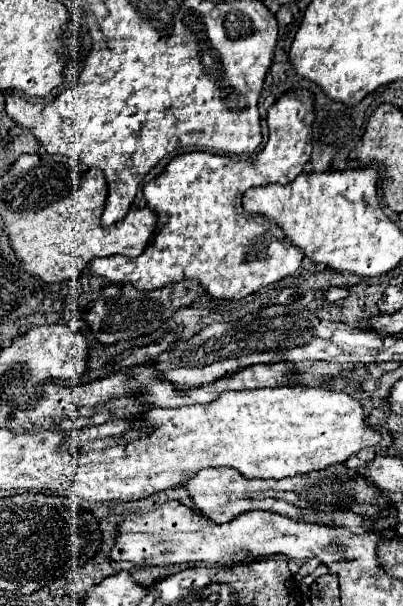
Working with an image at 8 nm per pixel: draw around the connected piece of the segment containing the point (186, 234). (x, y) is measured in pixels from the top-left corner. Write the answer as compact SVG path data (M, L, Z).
M290 89L288 93L284 93L268 109L266 121L270 127L270 139L266 147L256 155L238 159L206 151L194 151L174 157L168 163L168 171L158 175L144 187L148 207L152 207L152 211L156 211L160 217L158 221L162 221L160 231L154 235L148 249L136 259L128 259L124 255L96 259L90 263L90 271L116 283L132 283L138 289L158 289L182 279L198 279L200 285L214 299L244 299L246 295L256 293L258 289L292 275L304 259L302 249L292 245L284 237L280 225L276 225L274 221L246 213L242 207L242 195L250 187L260 187L266 183L290 183L304 171L312 155L312 125L316 119L312 99L312 93L306 89Z

